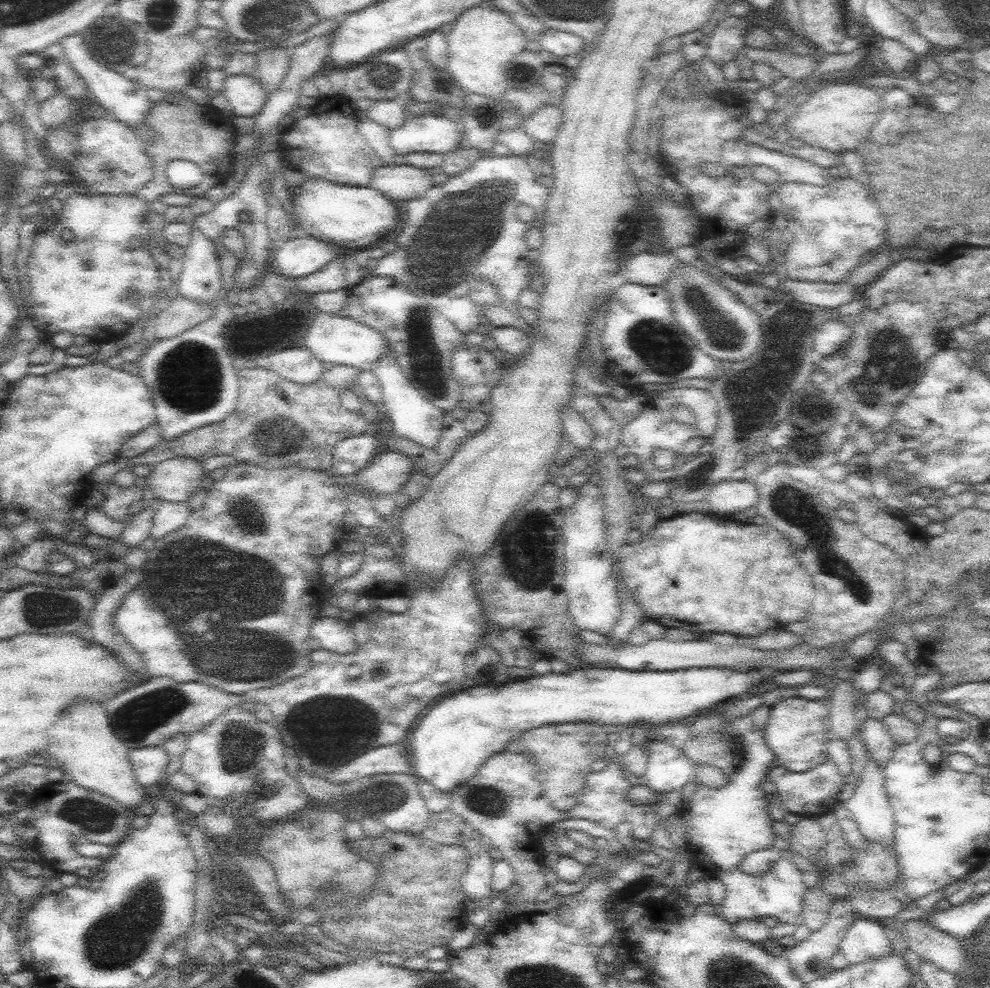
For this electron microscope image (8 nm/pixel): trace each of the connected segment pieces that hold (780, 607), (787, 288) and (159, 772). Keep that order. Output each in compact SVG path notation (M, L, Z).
M693 511L661 519L643 536L642 542L620 547L616 561L620 564L618 573L623 574L627 589L641 606L646 620L669 629L690 631L698 638L714 632L748 636L754 640L770 628L778 630L792 622L805 621L815 597L810 574L806 574L802 562L794 556L794 548L775 526L743 523L726 516L714 516L714 513Z
M790 278L783 284L784 293L791 293L797 301L814 304L820 308L838 308L858 298L860 292L854 292L848 279L837 283L792 281Z
M164 745L131 751L131 763L138 782L145 788L162 780L168 768L168 753Z

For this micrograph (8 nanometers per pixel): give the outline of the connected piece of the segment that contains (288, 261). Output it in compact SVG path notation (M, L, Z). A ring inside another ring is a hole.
M302 233L300 237L290 238L279 246L272 258L284 276L300 278L322 270L345 250L339 244Z

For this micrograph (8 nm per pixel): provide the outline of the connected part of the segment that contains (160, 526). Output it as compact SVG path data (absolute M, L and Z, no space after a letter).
M161 501L156 505L157 511L153 518L150 538L158 541L182 528L187 518L192 514L190 501L168 502Z

